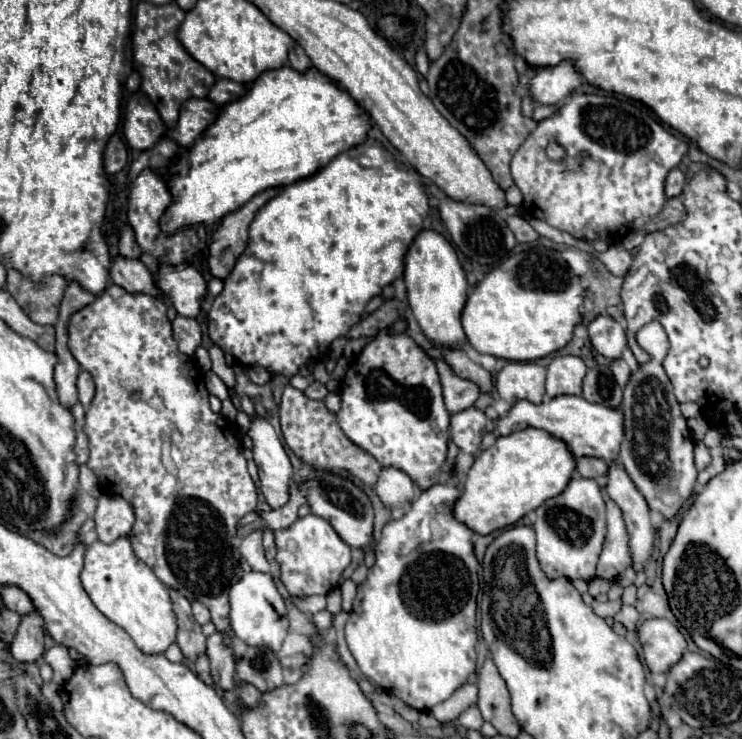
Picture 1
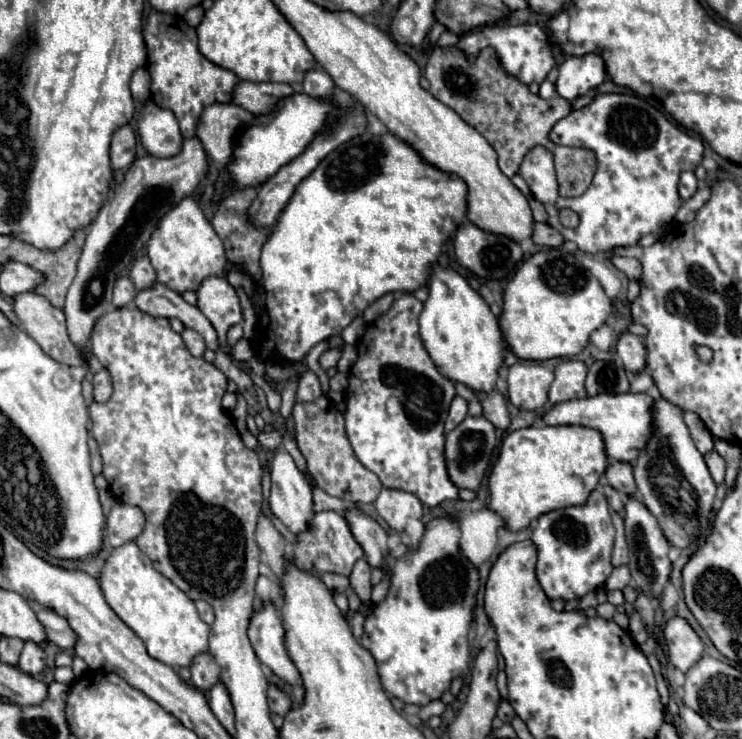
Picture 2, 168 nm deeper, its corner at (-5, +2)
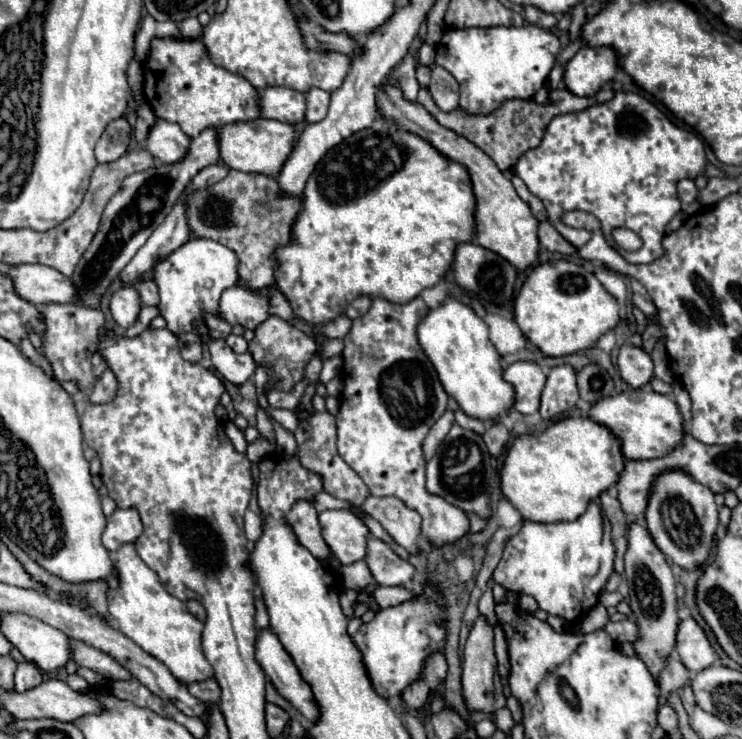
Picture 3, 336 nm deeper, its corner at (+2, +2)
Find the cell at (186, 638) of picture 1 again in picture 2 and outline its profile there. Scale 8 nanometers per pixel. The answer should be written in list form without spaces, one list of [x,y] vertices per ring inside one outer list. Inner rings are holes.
[[[199,654],[195,656],[191,664],[191,682],[197,690],[207,692],[219,682],[219,666],[215,664],[211,654]]]

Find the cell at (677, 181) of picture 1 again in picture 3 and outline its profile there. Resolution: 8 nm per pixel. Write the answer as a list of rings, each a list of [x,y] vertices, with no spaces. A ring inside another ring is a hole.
[[[684,178],[678,182],[678,198],[684,202],[684,204],[692,204],[696,200],[696,194],[698,194],[698,188],[692,180]]]

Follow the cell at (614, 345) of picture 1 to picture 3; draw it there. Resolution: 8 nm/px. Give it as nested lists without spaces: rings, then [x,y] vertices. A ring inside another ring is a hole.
[[[624,344],[618,352],[616,364],[618,364],[622,380],[630,384],[632,388],[640,388],[648,384],[650,378],[654,376],[654,366],[652,366],[650,356],[638,346]]]

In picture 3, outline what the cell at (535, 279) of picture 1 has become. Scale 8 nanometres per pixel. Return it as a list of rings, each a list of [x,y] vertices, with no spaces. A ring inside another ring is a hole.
[[[562,258],[540,262],[530,270],[530,276],[524,280],[514,298],[514,320],[524,332],[526,340],[534,348],[538,348],[544,356],[568,356],[586,350],[604,332],[612,330],[618,324],[620,316],[618,316],[618,302],[604,290],[604,286],[598,282],[596,276],[588,272],[584,266]]]

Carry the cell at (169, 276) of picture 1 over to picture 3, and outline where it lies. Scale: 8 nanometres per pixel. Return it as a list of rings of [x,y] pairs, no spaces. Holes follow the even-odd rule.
[[[242,286],[226,288],[218,302],[218,318],[228,324],[240,324],[244,328],[254,330],[260,322],[268,318],[268,300],[266,296],[252,292]]]

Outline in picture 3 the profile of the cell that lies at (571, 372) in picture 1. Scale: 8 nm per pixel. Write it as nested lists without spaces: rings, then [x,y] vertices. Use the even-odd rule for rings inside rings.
[[[562,364],[550,370],[540,404],[540,416],[544,420],[562,414],[576,406],[580,400],[576,388],[576,370],[570,364]]]

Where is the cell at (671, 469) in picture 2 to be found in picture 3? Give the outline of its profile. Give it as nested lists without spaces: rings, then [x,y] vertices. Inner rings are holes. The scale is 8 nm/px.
[[[680,468],[666,470],[658,474],[652,484],[652,492],[648,498],[648,508],[646,508],[646,524],[656,546],[666,556],[670,556],[682,568],[696,568],[706,562],[712,542],[714,542],[716,528],[718,528],[718,506],[714,502],[714,494],[710,488],[704,488],[704,484],[696,484],[696,480],[688,476],[688,472],[680,472]]]

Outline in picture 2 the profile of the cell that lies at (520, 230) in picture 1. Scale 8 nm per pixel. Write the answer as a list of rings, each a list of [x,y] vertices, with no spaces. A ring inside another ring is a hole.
[[[537,222],[535,230],[533,230],[533,242],[539,246],[547,246],[547,248],[559,248],[565,240],[553,226]]]

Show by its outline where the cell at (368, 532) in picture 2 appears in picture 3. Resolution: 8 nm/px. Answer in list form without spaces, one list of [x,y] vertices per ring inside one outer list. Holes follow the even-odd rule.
[[[368,536],[368,540],[366,540],[366,558],[364,560],[366,560],[374,580],[380,586],[408,584],[414,576],[414,566],[410,562],[398,558],[386,542],[382,542],[374,536]]]

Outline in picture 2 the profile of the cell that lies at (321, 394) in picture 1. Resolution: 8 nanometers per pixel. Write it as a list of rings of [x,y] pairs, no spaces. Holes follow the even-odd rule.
[[[307,370],[297,384],[297,392],[295,392],[295,402],[315,402],[319,396],[323,396],[321,386],[319,386],[319,378],[315,372]]]

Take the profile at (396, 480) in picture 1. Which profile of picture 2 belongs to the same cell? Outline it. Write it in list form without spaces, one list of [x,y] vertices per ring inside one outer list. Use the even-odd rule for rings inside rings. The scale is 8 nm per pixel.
[[[383,488],[379,498],[375,500],[375,508],[379,516],[389,524],[389,528],[403,532],[409,518],[421,518],[423,516],[423,504],[415,494],[403,492],[403,490],[391,490]]]

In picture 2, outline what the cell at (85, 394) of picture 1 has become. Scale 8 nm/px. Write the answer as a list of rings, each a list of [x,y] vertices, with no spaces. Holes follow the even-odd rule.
[[[103,368],[93,376],[93,396],[95,402],[107,402],[113,394],[113,384],[111,384],[111,376],[109,372]]]

